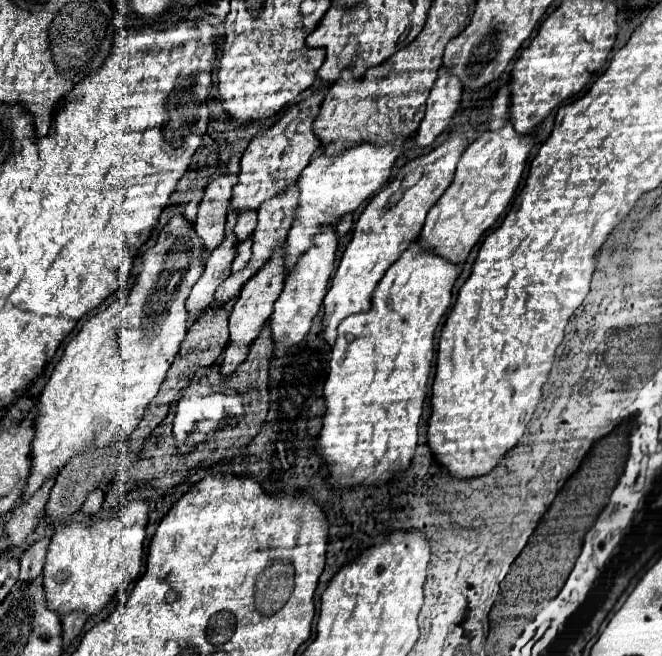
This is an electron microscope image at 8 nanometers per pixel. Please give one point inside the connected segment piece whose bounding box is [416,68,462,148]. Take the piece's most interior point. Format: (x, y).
(444, 100)

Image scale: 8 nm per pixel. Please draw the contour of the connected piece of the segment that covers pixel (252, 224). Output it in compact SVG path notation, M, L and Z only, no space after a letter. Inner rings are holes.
M246 210L246 212L238 212L238 222L234 228L234 234L238 238L238 242L244 242L252 236L256 228L256 212L254 210Z

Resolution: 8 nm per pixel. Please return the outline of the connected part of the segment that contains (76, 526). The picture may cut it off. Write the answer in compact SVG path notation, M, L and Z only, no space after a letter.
M144 500L124 503L117 512L98 518L82 518L80 522L70 522L60 526L50 540L46 560L44 560L44 592L46 606L56 614L64 616L70 612L84 612L88 616L98 614L106 608L106 604L114 598L116 592L128 588L140 574L142 568L142 552L146 538L146 522L148 522L148 504Z

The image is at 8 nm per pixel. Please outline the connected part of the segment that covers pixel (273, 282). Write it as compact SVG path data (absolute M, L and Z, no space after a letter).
M284 248L276 250L274 258L270 258L270 262L256 274L256 278L246 282L246 286L242 288L240 298L236 300L236 304L234 304L234 308L230 312L230 318L228 318L228 322L230 322L230 340L228 340L228 346L226 346L222 362L220 362L220 374L222 374L224 380L230 374L234 374L238 370L238 366L246 360L250 344L258 338L262 326L268 322L268 318L270 318L270 314L274 310L272 306L274 306L276 298L280 296L280 292L284 288L284 278L286 278L282 254L284 254Z

